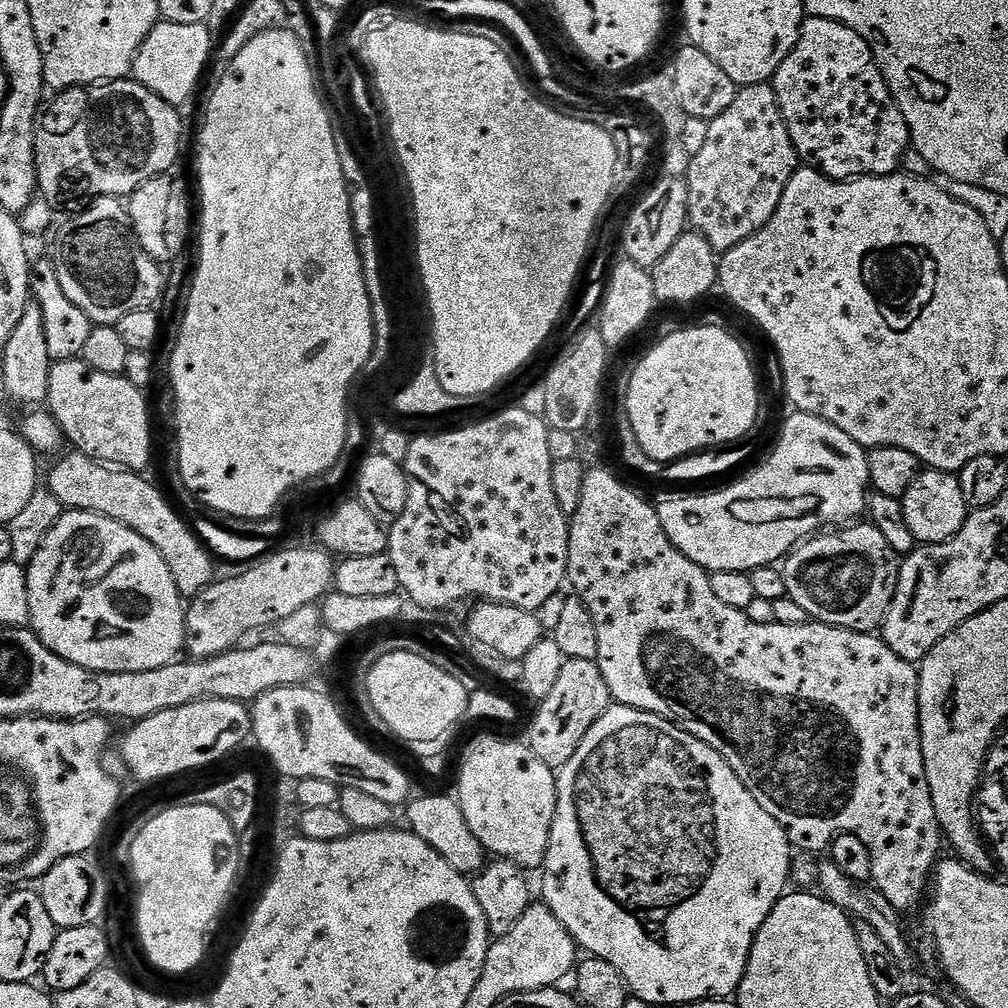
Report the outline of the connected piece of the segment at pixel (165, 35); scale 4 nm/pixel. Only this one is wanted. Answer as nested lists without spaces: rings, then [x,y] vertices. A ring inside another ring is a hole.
[[[174,22],[157,24],[154,30],[150,30],[146,42],[142,42],[136,60],[132,64],[131,75],[139,84],[146,86],[146,90],[158,94],[158,98],[162,98],[173,106],[181,106],[180,104],[186,103],[195,94],[200,79],[203,78],[204,72],[206,76],[206,69],[213,59],[214,40],[212,44],[212,36],[208,30],[210,30],[208,24],[195,24],[194,26],[178,26]]]

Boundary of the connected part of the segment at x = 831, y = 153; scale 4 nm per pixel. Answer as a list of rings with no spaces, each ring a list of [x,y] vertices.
[[[808,16],[804,25],[800,28],[800,37],[794,46],[794,50],[790,50],[790,54],[786,54],[782,66],[778,66],[778,70],[772,75],[770,83],[774,94],[778,98],[778,106],[782,110],[782,118],[786,122],[786,130],[790,134],[790,142],[794,142],[797,157],[807,167],[816,169],[817,172],[822,173],[823,176],[828,176],[832,180],[857,180],[860,176],[891,176],[901,167],[904,153],[910,147],[906,118],[902,118],[902,110],[898,110],[898,106],[890,94],[890,90],[884,81],[884,75],[880,72],[880,66],[877,64],[866,38],[862,38],[862,34],[850,30],[850,26],[830,18]]]

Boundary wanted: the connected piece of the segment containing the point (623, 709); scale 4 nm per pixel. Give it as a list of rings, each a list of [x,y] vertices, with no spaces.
[[[613,703],[590,726],[586,738],[578,746],[574,758],[559,769],[556,778],[556,817],[552,823],[552,833],[548,843],[548,853],[542,865],[544,872],[543,903],[566,926],[566,930],[576,939],[577,945],[584,948],[589,957],[610,962],[618,974],[628,984],[628,991],[633,997],[641,999],[650,1006],[656,1004],[684,1004],[690,1006],[699,1000],[727,1000],[735,997],[740,990],[740,983],[746,974],[746,966],[750,958],[750,950],[754,946],[754,938],[766,922],[770,910],[780,897],[785,895],[790,884],[794,849],[786,830],[766,810],[750,790],[730,770],[730,762],[718,754],[706,742],[694,738],[686,730],[671,724],[666,718],[649,712],[639,712],[625,704]]]

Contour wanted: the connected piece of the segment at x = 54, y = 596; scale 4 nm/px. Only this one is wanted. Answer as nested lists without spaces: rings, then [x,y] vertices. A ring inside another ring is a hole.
[[[65,511],[58,526],[46,534],[38,554],[26,566],[28,619],[45,646],[62,659],[91,672],[138,673],[173,663],[185,649],[184,598],[170,568],[154,546],[114,518],[93,512]]]

